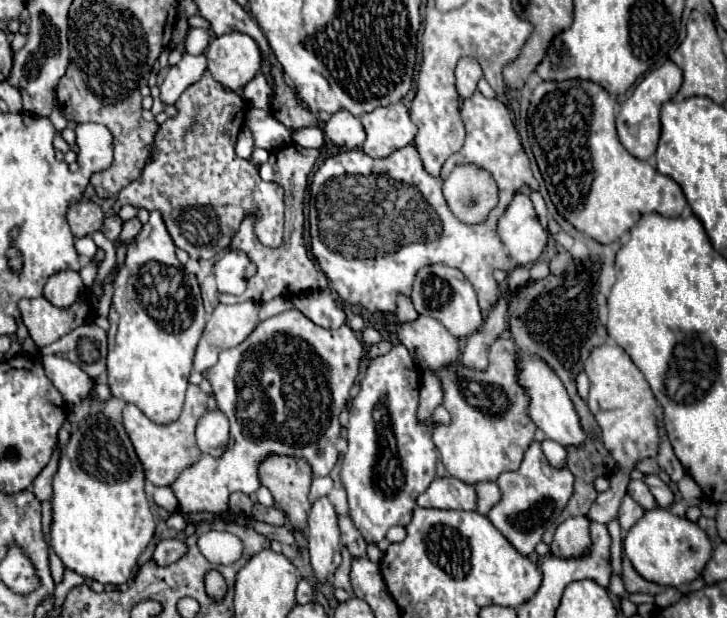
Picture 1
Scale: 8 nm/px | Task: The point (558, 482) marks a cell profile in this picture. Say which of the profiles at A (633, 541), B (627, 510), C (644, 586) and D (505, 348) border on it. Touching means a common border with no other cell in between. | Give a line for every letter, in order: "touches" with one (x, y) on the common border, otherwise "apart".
A: apart
B: apart
C: apart
D: touches (520, 462)

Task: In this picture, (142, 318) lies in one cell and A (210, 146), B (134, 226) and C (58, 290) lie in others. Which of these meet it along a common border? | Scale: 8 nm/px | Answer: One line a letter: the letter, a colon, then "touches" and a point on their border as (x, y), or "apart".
A: touches (166, 227)
B: touches (125, 248)
C: apart

